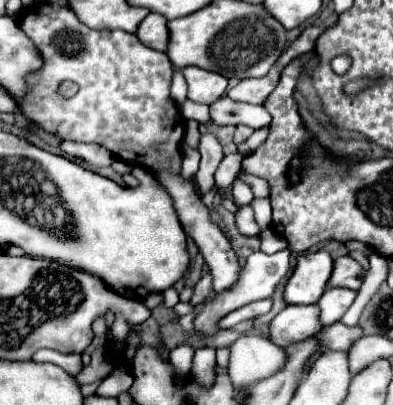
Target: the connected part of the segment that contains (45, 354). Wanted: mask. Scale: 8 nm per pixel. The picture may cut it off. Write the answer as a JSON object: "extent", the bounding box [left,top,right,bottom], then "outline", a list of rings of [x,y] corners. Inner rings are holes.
{"extent":[33,349,83,375],"outline":[[[39,349],[37,357],[33,357],[33,359],[55,363],[55,365],[63,367],[69,375],[77,375],[83,369],[81,355],[75,355],[75,353],[57,353],[57,351],[51,351],[51,349]]]}

